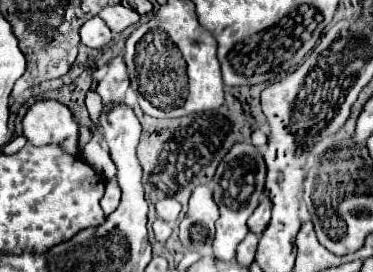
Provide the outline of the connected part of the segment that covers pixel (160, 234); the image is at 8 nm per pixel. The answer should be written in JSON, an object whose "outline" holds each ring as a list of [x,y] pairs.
{"outline":[[[156,219],[152,223],[152,229],[154,229],[154,239],[160,241],[160,243],[164,243],[170,237],[170,233],[172,233],[172,225],[166,223],[166,221],[162,221],[162,219]]]}

